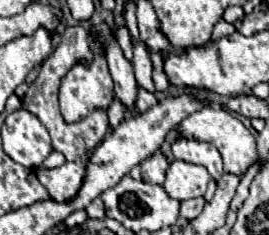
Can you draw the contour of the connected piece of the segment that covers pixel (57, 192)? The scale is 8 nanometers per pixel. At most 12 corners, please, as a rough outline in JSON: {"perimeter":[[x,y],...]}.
{"perimeter":[[65,162],[35,174],[53,200],[81,190],[85,164]]}

